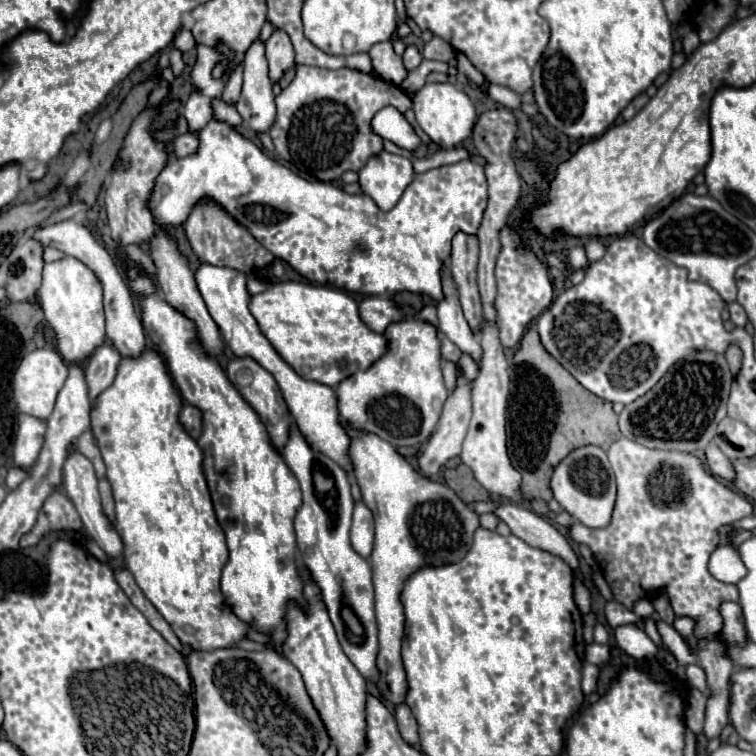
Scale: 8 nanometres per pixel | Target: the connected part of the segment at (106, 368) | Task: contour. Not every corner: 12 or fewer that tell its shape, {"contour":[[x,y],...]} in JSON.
{"contour":[[108,343],[84,365],[90,401],[112,385],[120,359]]}

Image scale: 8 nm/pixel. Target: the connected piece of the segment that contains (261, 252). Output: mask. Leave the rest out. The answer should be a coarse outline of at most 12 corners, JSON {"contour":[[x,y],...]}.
{"contour":[[212,199],[184,223],[200,263],[254,273],[274,255]]}

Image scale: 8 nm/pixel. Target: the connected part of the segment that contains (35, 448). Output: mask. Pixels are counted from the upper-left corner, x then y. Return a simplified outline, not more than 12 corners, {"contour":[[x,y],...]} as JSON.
{"contour":[[18,417],[14,465],[28,469],[36,461],[46,423]]}

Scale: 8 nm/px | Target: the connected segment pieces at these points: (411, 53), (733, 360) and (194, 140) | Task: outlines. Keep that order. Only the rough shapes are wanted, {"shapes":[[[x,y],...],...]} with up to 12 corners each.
{"shapes":[[[414,45],[406,47],[402,59],[408,71],[422,63]],[[730,345],[724,355],[732,373],[740,371],[742,351],[738,345]],[[194,133],[178,135],[168,143],[172,157],[196,153],[200,141]]]}

